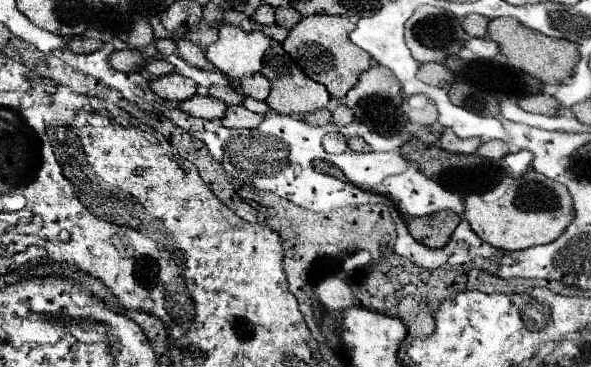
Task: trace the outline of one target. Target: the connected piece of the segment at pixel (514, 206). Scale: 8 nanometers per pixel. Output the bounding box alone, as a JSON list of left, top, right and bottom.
[463,169,573,251]

